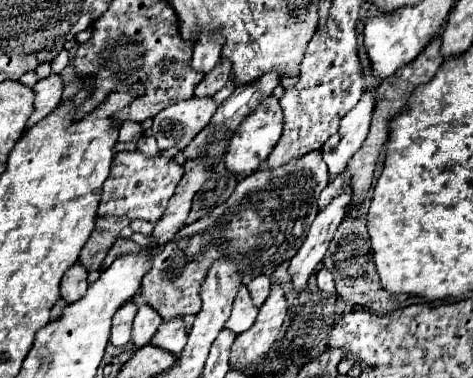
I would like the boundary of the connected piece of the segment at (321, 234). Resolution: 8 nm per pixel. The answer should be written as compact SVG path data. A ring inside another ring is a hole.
M346 185L332 201L330 205L320 211L308 231L308 237L304 241L304 245L298 249L298 253L292 257L290 261L290 275L292 275L292 283L296 289L304 289L308 283L308 277L312 275L312 271L316 269L316 265L322 261L328 243L334 237L336 227L342 223L348 207L352 201L352 187Z

